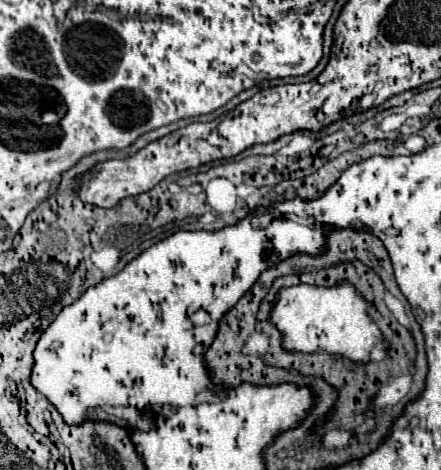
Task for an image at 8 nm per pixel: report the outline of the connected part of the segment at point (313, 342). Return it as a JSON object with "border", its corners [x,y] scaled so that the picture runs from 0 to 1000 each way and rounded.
{"border":[[[787,600],[755,613],[719,609],[660,609],[642,613],[615,664],[615,685],[642,711],[642,740],[673,749],[751,749],[778,753],[800,770],[832,770],[846,736],[878,740],[864,728],[855,689],[832,668],[828,638]]]}

